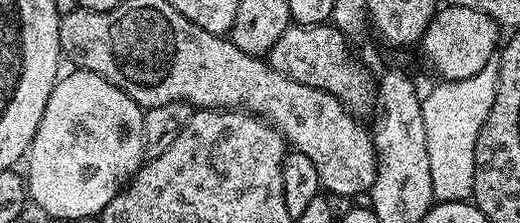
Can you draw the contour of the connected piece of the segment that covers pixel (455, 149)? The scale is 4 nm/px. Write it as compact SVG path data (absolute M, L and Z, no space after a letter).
M490 60L468 79L445 81L430 94L423 96L424 135L428 139L428 163L432 167L432 191L435 202L470 201L474 196L474 168L476 167L476 139L480 127L492 111L498 90L497 60Z

